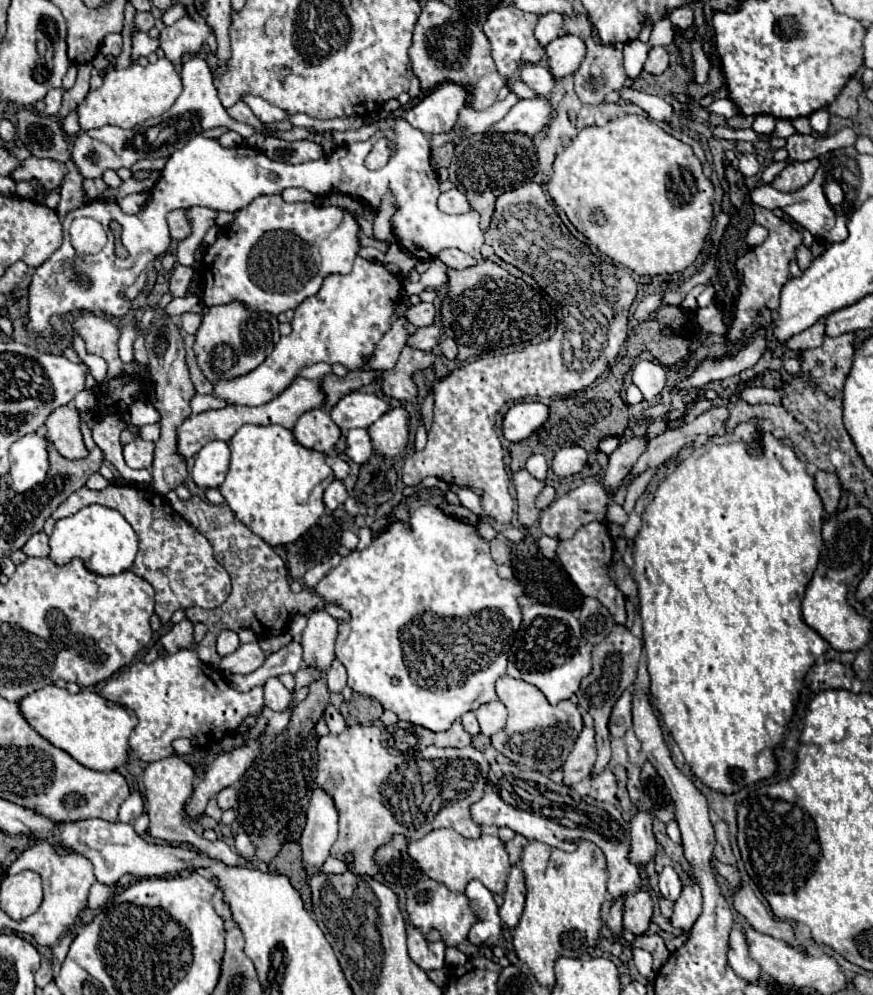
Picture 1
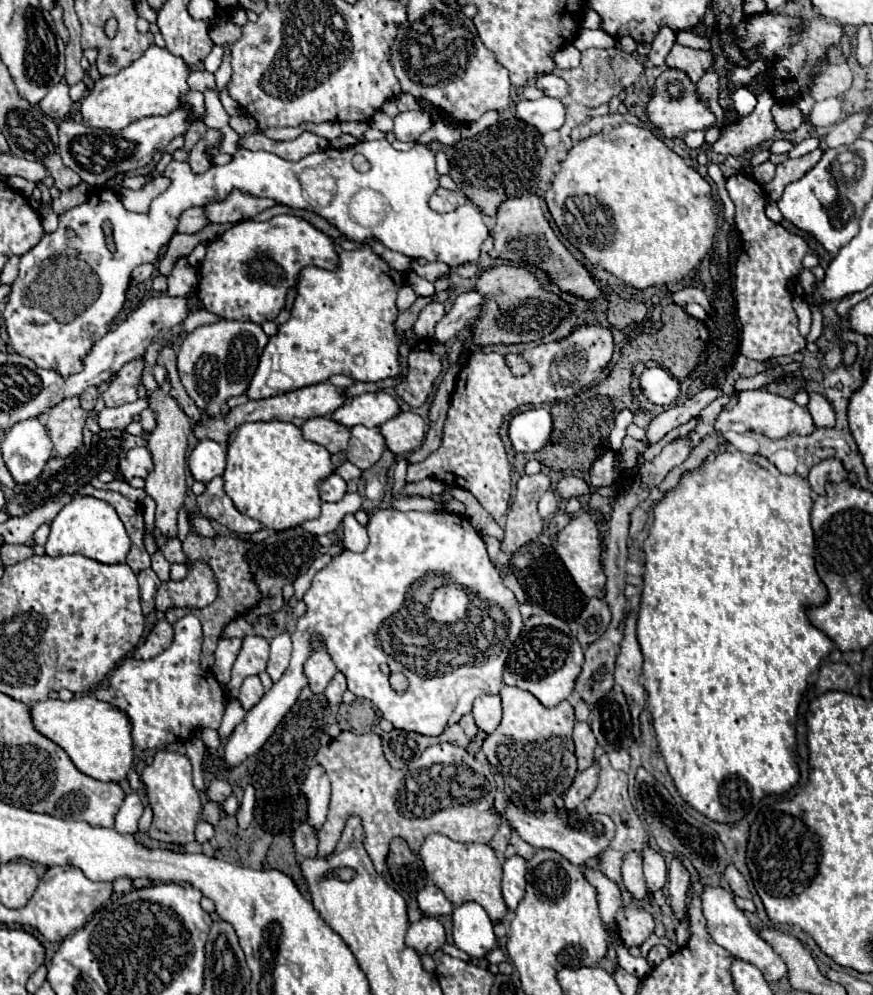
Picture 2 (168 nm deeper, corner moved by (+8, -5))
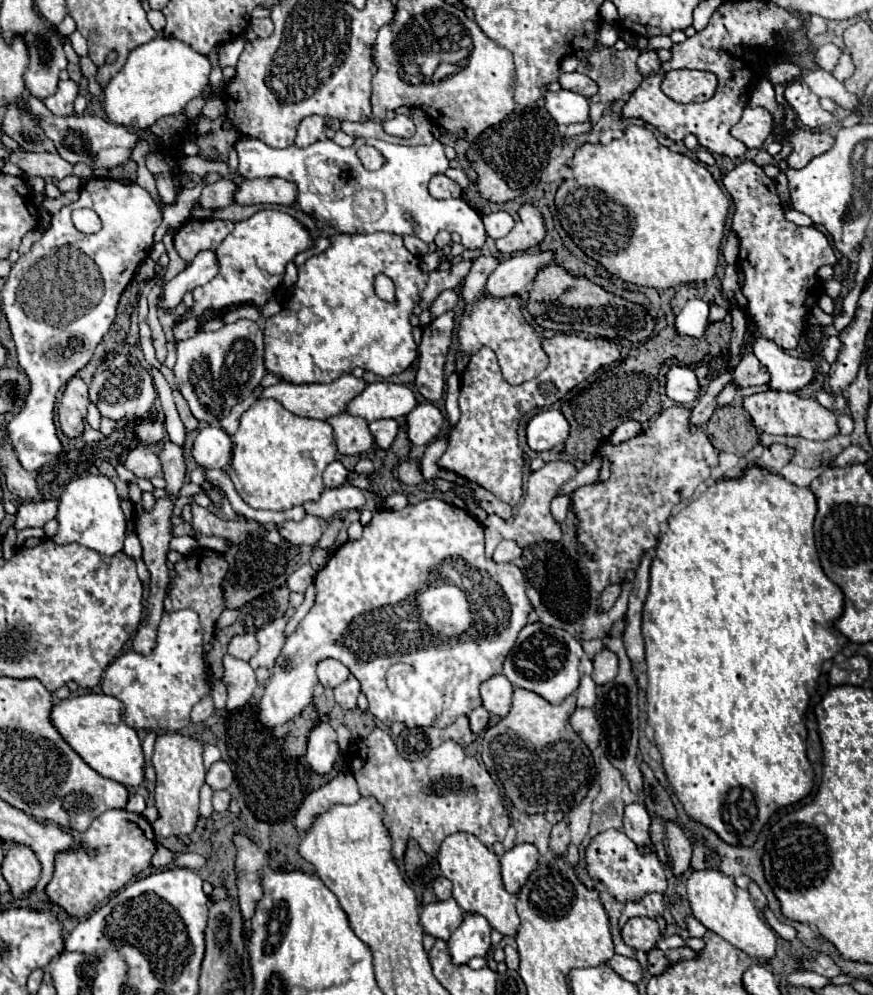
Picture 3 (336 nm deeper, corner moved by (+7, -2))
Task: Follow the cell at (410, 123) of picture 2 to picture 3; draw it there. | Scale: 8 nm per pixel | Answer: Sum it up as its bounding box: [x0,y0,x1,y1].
[383,116,415,138]

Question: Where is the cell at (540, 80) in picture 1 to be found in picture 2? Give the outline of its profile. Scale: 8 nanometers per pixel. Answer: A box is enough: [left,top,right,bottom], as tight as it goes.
[534,73,568,99]

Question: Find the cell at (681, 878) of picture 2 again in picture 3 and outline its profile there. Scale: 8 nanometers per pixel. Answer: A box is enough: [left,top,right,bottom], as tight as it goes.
[667,824,691,876]

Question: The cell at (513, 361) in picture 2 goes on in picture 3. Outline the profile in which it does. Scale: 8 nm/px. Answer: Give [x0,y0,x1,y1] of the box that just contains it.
[457,256,547,384]

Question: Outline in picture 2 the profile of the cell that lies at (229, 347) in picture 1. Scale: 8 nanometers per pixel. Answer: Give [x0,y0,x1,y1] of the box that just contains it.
[178,319,268,417]

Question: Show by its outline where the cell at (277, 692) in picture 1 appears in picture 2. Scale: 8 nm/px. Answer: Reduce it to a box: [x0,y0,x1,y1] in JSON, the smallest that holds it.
[238,677,264,711]

